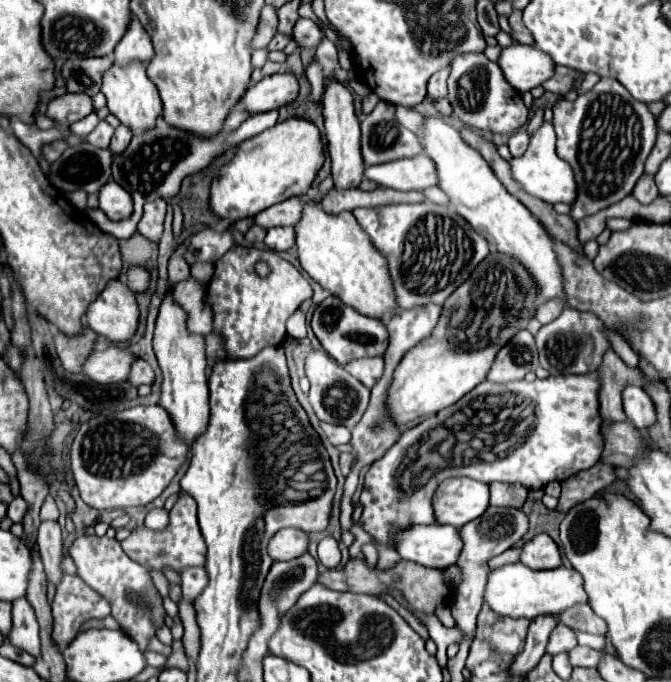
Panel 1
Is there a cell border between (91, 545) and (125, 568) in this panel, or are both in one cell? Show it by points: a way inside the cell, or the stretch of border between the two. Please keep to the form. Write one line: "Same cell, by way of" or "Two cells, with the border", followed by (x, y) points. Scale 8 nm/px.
Same cell, by way of (100, 570)

